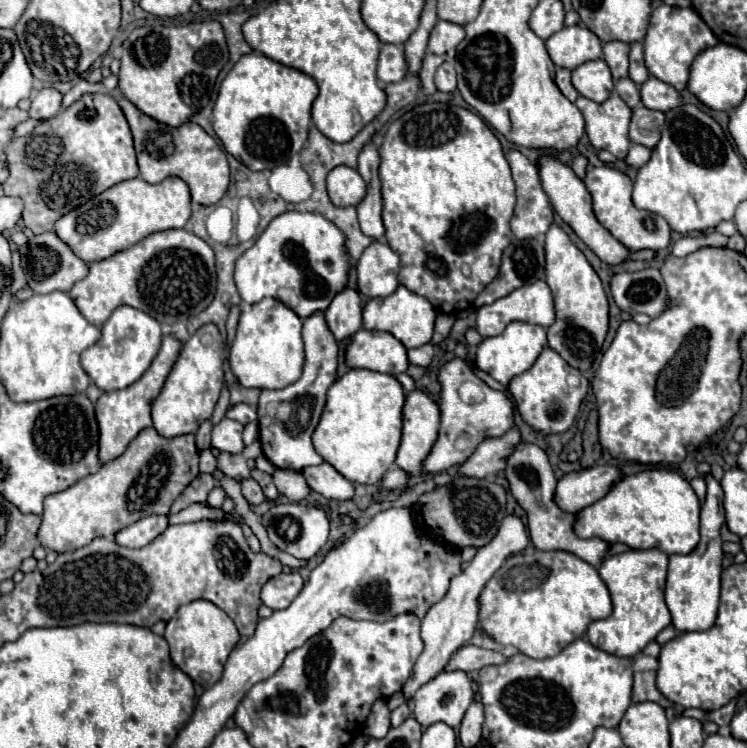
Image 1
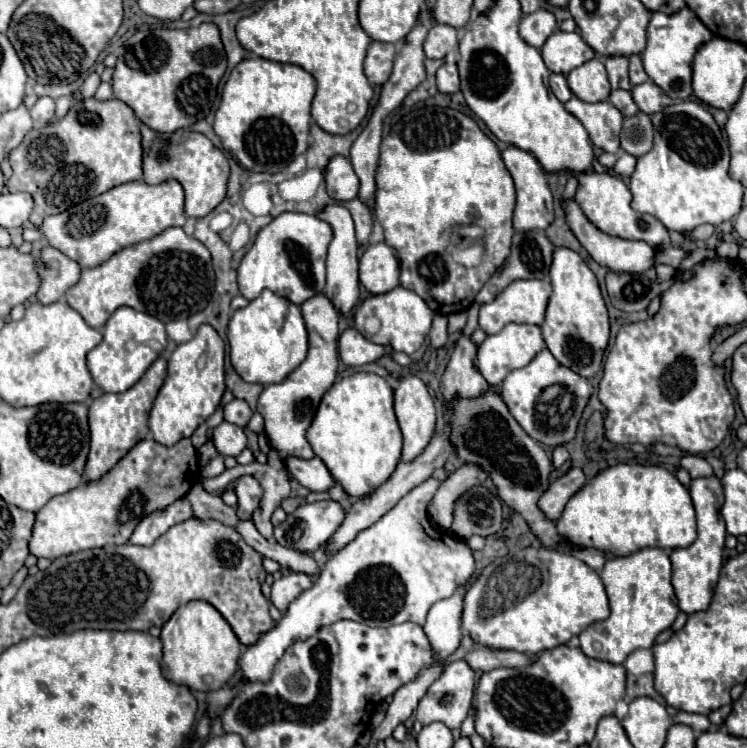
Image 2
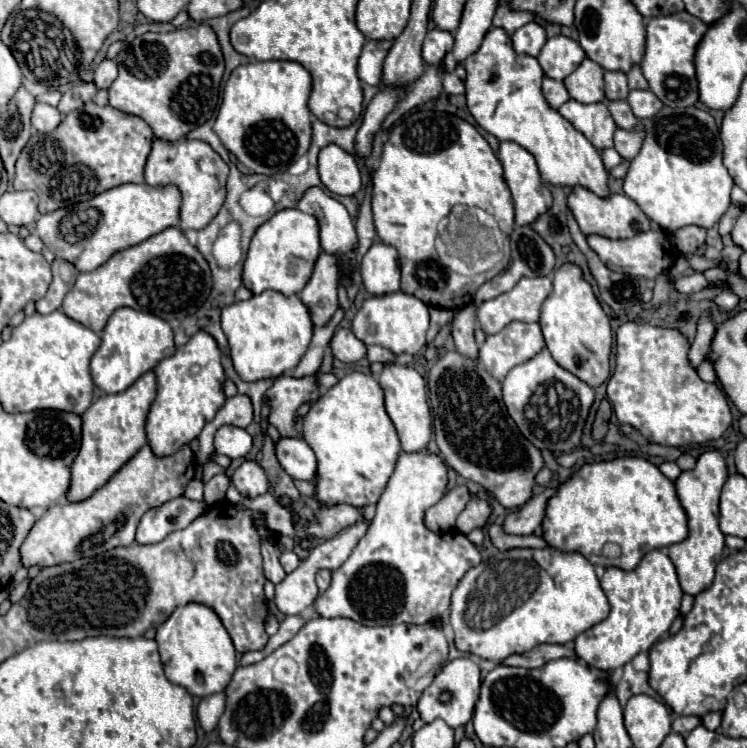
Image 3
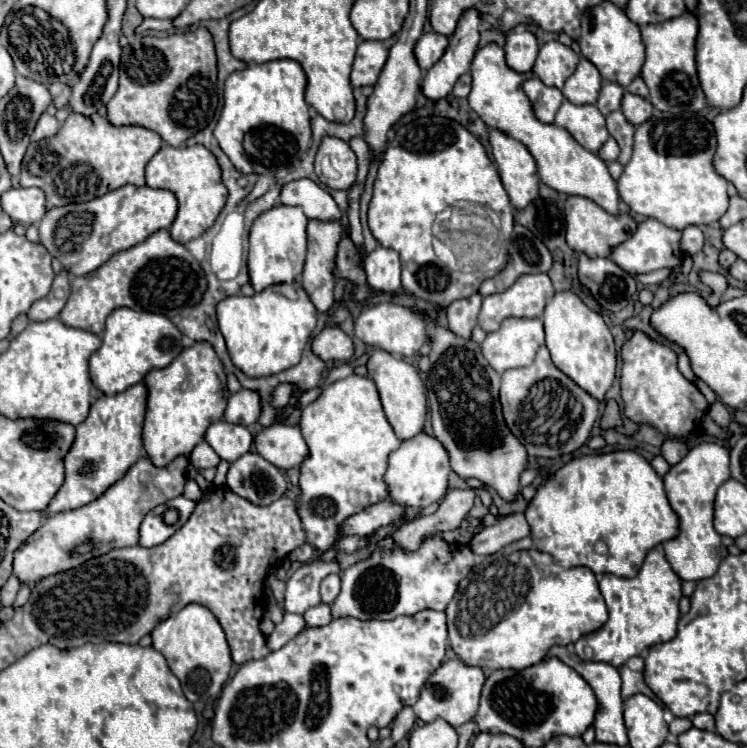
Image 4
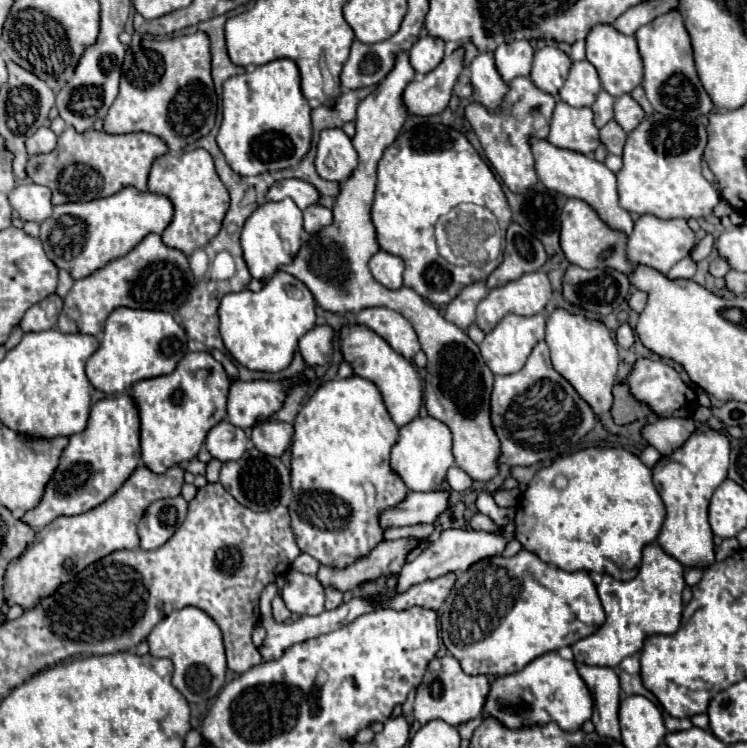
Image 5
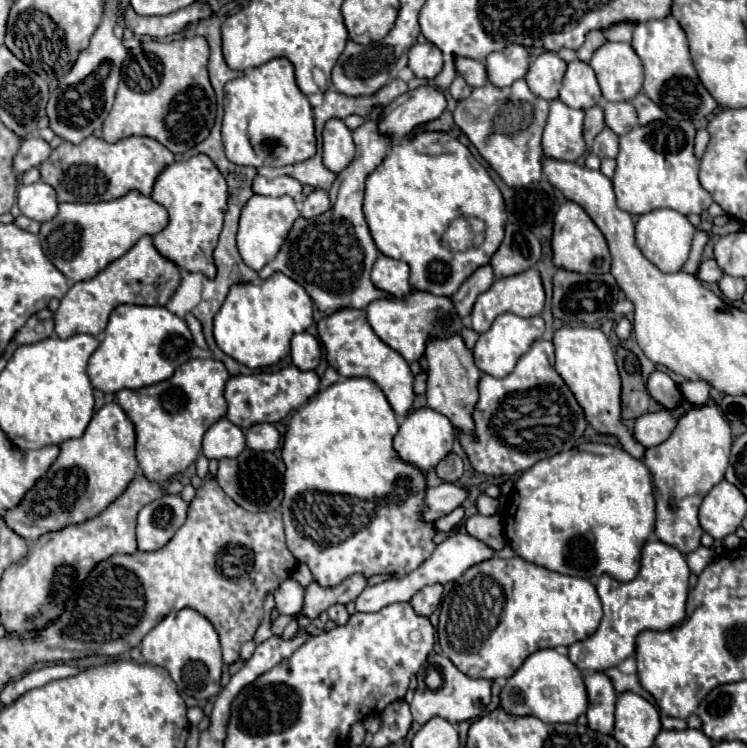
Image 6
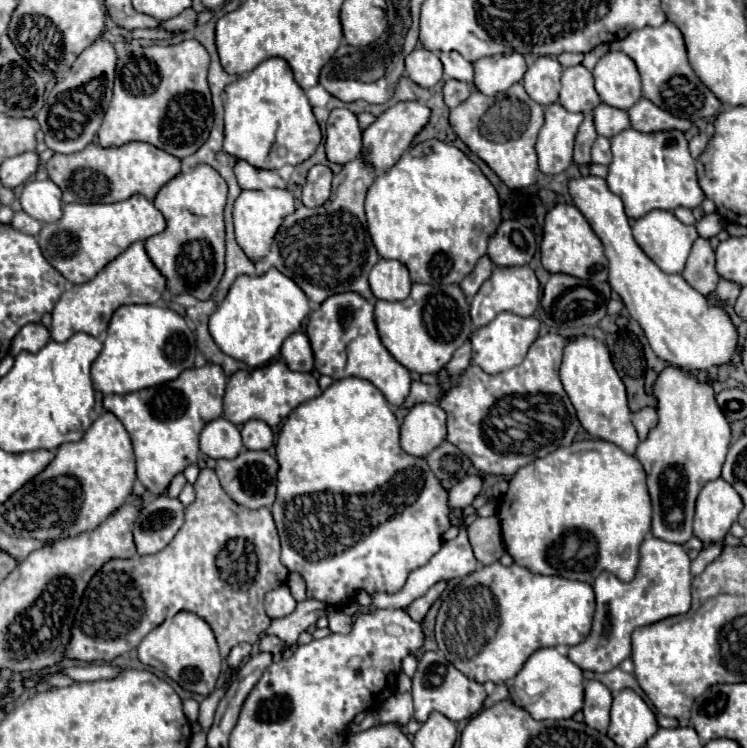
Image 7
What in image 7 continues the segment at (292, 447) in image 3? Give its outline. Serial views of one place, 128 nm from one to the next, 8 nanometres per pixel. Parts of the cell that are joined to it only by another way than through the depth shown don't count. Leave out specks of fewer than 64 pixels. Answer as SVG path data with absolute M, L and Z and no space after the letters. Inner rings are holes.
M250 420L242 426L242 442L248 450L268 450L274 444L274 434L262 420Z

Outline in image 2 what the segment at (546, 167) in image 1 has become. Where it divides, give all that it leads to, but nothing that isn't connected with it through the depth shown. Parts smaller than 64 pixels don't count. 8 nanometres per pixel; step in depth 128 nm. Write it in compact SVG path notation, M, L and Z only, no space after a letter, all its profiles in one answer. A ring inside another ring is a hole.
M562 198L562 208L566 214L566 222L570 226L570 230L574 232L574 236L580 240L580 244L588 250L588 254L600 264L610 268L612 272L630 272L630 274L644 274L650 266L654 266L654 248L648 248L648 244L640 244L636 240L624 240L624 238L616 238L616 236L608 236L602 230L598 230L582 212L580 204L574 198Z

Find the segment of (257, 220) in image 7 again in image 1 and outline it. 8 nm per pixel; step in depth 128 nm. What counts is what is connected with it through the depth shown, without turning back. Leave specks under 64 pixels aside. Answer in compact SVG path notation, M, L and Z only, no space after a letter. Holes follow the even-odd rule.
M284 212L276 216L254 242L254 246L238 258L234 282L240 298L248 304L256 304L262 298L276 298L292 308L300 318L310 318L316 312L326 312L334 296L348 286L352 268L350 260L352 258L346 248L346 236L334 222L316 212Z

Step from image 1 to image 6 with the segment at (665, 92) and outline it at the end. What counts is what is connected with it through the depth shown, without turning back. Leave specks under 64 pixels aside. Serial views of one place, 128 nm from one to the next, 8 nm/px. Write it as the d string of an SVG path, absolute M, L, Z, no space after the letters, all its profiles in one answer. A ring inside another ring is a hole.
M604 102L604 116L606 126L620 136L628 134L632 128L638 126L636 108L630 102Z

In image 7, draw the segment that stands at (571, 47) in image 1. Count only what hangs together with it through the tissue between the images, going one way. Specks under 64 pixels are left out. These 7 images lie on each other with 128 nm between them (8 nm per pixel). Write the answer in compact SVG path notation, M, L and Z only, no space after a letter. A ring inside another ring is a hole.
M540 56L524 74L524 88L532 100L536 100L542 106L558 102L558 90L560 90L560 76L562 66L552 56Z

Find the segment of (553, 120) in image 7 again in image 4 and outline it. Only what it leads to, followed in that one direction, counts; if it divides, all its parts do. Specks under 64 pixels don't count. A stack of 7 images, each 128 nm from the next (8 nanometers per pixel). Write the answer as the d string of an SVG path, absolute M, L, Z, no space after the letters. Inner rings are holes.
M566 100L560 106L554 124L568 128L568 132L590 152L598 152L610 136L606 120L596 106L576 106Z

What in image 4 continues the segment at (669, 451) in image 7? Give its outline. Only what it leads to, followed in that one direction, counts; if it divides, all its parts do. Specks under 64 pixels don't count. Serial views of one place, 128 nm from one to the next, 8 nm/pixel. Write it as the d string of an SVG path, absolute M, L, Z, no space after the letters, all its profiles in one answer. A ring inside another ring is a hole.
M702 442L694 446L682 462L670 468L670 472L664 476L666 494L670 500L672 510L680 518L680 534L668 542L662 544L666 560L674 568L674 572L680 576L680 580L704 580L716 574L716 568L722 560L720 556L720 534L714 530L714 496L718 486L730 478L728 468L728 450L720 444Z

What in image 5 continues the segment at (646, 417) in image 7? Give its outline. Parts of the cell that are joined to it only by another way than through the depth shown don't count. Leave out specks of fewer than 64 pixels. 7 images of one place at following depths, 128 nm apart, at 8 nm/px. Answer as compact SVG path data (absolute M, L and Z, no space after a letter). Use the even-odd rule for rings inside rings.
M658 418L656 424L648 424L642 430L642 436L662 456L670 456L674 450L684 446L694 432L696 422L692 418Z

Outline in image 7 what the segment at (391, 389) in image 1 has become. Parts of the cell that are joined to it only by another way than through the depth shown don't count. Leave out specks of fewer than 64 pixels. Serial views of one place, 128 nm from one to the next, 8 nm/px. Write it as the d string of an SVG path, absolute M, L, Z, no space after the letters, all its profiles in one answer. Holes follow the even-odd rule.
M352 376L344 378L344 380L336 380L320 396L300 404L286 418L286 422L282 426L282 432L276 442L276 460L280 464L280 472L278 472L278 482L276 482L278 496L276 496L276 504L272 504L272 516L274 516L276 528L278 528L278 534L282 540L284 566L290 572L302 574L302 578L308 584L306 596L312 596L316 600L324 600L324 602L330 602L330 604L342 608L342 606L350 604L360 590L366 590L368 594L378 592L378 590L398 592L404 586L404 580L408 578L408 574L412 570L428 564L428 560L440 550L442 534L450 528L448 492L442 488L440 480L432 474L432 470L424 458L410 456L400 448L400 424L388 404L388 400L372 382L362 380L362 378L352 378Z

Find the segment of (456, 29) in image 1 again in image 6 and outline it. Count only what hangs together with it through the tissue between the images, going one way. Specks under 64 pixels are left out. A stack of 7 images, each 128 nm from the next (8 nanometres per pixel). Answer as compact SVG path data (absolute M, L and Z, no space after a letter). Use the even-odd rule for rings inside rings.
M430 42L414 44L408 52L408 68L422 80L434 80L442 70L442 52Z

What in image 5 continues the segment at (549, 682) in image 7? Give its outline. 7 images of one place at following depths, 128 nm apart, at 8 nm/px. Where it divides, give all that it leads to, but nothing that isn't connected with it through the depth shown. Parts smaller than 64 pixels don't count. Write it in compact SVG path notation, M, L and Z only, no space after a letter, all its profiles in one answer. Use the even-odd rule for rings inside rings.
M546 652L544 656L532 660L524 670L508 676L498 676L490 686L482 714L486 718L496 718L510 730L556 722L562 730L576 732L586 720L590 720L592 706L592 694L580 678L574 662L564 660L558 652Z

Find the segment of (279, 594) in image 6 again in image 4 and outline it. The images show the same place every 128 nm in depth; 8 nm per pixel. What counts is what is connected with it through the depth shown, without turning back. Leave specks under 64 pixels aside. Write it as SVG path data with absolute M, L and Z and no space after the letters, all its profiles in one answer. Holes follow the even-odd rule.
M314 560L302 564L296 572L290 574L284 592L284 610L294 614L304 614L308 608L320 604L320 582L324 576L340 572L338 560Z

